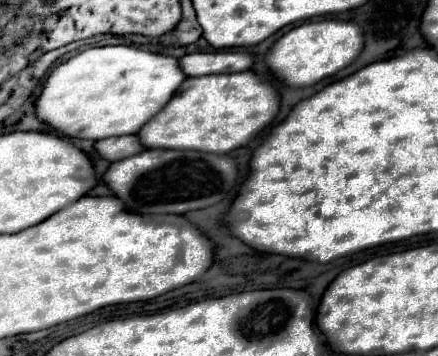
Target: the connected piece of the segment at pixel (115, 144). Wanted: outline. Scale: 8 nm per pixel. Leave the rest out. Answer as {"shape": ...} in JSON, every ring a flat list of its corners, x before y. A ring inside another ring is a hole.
{"shape":[[123,135,123,137,109,137,103,141,97,141,95,149,103,159,113,163,123,157,131,157,135,153,141,153,145,147,137,135]]}

